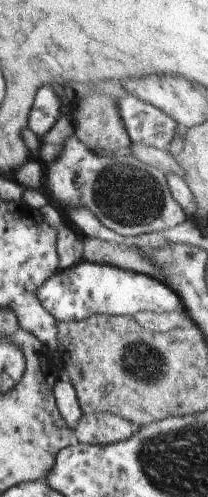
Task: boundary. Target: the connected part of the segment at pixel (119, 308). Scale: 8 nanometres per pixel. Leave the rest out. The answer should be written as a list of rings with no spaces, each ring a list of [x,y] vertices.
[[[84,260],[54,273],[37,288],[35,296],[44,311],[57,323],[82,321],[97,313],[120,317],[139,311],[170,313],[181,304],[179,296],[162,281],[113,265]]]

